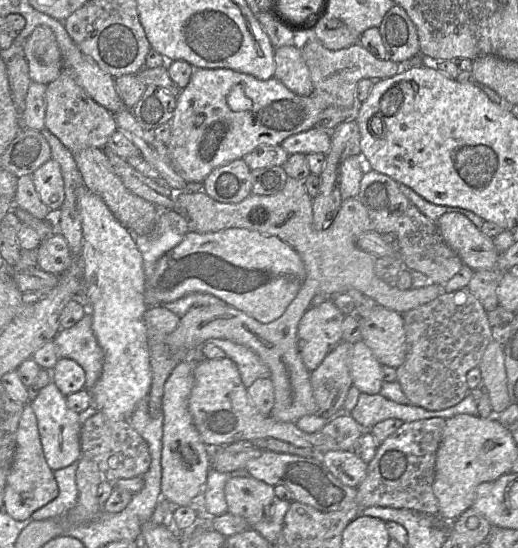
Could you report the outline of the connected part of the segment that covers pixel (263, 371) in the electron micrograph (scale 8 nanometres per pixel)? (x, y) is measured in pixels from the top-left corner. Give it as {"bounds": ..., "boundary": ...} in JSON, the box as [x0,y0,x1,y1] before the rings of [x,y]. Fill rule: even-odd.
{"bounds":[203,338,270,388],"boundary":[[[212,338],[203,344],[211,343],[220,348],[237,366],[242,383],[247,388],[256,379],[270,378],[270,370],[250,348],[223,338]]]}

